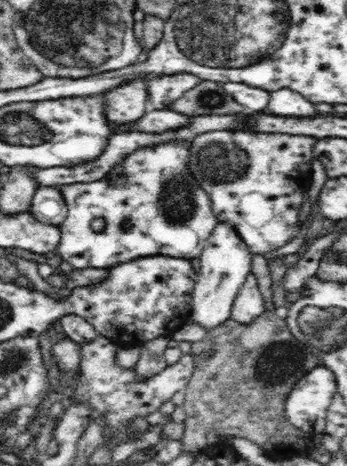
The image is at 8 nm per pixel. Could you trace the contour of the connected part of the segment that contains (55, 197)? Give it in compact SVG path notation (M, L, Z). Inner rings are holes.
M40 187L33 195L29 212L39 222L61 227L68 215L68 207L60 187Z

